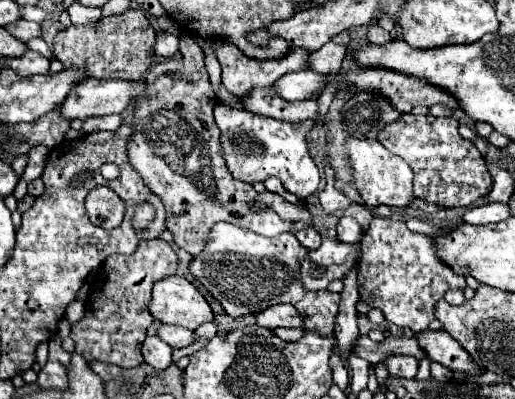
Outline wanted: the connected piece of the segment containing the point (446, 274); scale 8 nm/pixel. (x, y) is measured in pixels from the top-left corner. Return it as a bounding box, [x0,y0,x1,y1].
[358,218,466,332]

